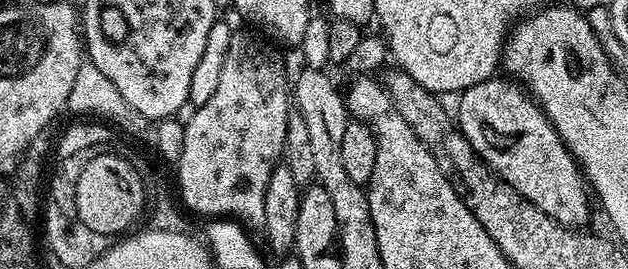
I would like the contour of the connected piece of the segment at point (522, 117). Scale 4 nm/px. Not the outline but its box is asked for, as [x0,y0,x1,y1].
[455,77,591,228]

